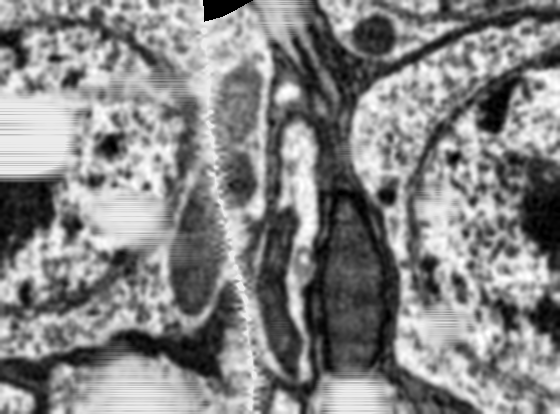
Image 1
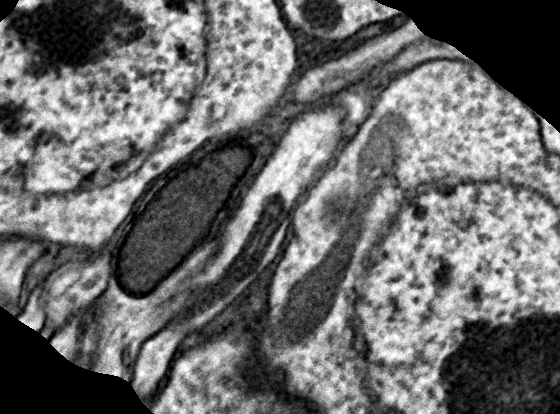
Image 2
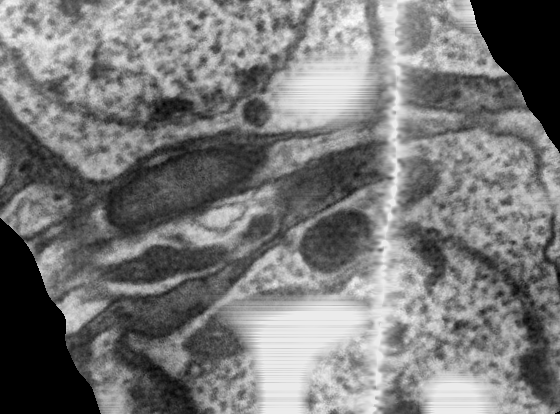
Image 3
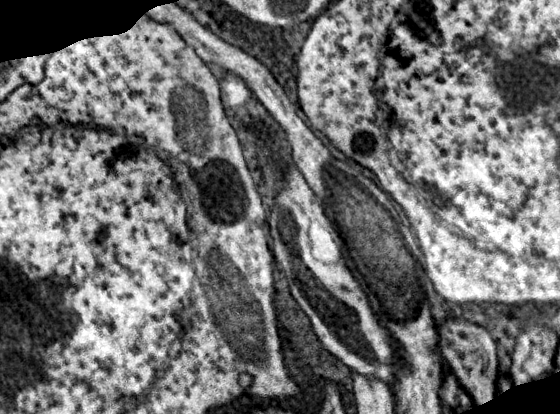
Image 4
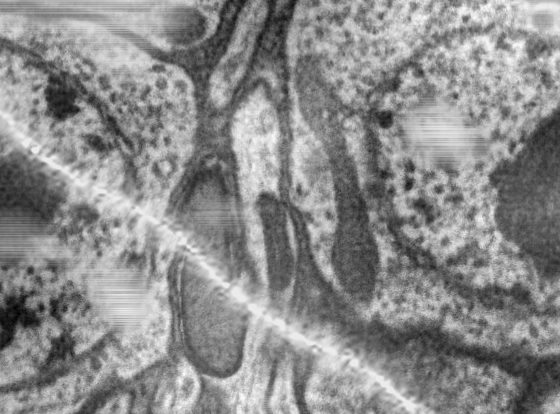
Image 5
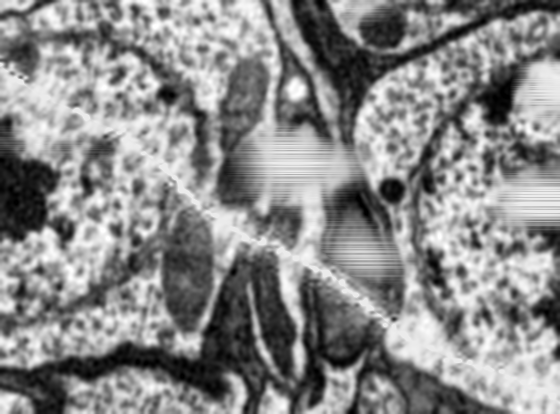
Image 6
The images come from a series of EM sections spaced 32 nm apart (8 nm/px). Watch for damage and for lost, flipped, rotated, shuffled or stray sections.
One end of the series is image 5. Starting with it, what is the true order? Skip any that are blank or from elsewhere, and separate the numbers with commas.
5, 2, 1, 6, 4, 3

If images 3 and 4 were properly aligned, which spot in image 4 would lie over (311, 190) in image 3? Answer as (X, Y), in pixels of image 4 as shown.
(271, 167)

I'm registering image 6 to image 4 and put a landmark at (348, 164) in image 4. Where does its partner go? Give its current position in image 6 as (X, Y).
(368, 203)

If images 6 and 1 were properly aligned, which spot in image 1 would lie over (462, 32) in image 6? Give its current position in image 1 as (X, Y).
(456, 37)

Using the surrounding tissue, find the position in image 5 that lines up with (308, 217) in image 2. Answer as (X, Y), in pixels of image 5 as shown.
(301, 192)

